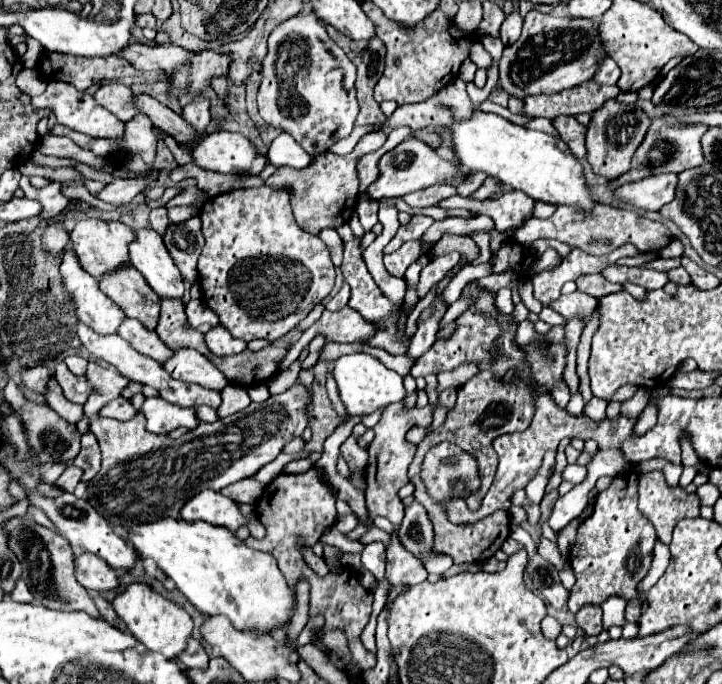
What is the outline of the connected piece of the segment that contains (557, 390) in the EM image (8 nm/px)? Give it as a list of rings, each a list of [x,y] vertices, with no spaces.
[[[561,380],[561,382],[557,382],[553,388],[551,388],[551,396],[555,398],[555,402],[559,404],[559,406],[567,406],[567,402],[569,402],[569,386],[565,384],[565,380]]]

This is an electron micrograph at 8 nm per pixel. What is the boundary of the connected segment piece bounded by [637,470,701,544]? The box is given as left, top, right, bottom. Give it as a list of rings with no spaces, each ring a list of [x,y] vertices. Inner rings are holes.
[[[663,472],[639,474],[639,512],[653,524],[657,538],[665,544],[671,542],[675,524],[683,518],[700,516],[700,500],[695,494],[687,494],[683,488],[671,488],[665,482]]]

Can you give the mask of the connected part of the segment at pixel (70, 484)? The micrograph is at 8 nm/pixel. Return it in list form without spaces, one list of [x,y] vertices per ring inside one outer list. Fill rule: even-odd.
[[[69,464],[55,484],[59,484],[59,486],[61,486],[63,490],[67,490],[67,492],[73,492],[75,486],[81,482],[81,476],[83,476],[83,468],[77,468],[77,466]]]

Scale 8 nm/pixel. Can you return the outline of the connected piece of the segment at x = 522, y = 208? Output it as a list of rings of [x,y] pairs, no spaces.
[[[509,190],[509,192],[503,192],[501,196],[487,198],[485,202],[473,200],[473,198],[451,196],[447,200],[441,200],[439,206],[441,208],[465,208],[475,214],[485,212],[487,216],[493,218],[497,230],[505,232],[505,230],[519,230],[529,218],[533,218],[535,200],[531,200],[531,196],[519,190]]]

